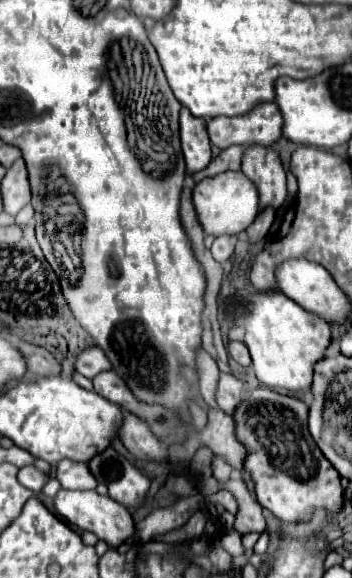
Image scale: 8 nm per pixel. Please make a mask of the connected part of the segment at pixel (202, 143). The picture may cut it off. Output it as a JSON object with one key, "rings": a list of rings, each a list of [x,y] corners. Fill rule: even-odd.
{"rings":[[[181,108],[181,148],[189,172],[203,170],[211,160],[207,120],[193,118],[187,108]]]}

